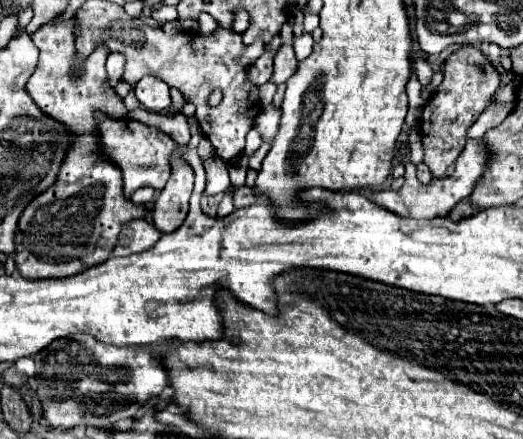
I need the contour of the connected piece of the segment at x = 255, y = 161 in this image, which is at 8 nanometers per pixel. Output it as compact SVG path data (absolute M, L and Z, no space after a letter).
M264 142L259 149L248 159L248 165L250 165L250 169L254 169L254 171L258 171L260 169L260 165L262 165L262 159L266 157L268 151L271 146L269 143Z

